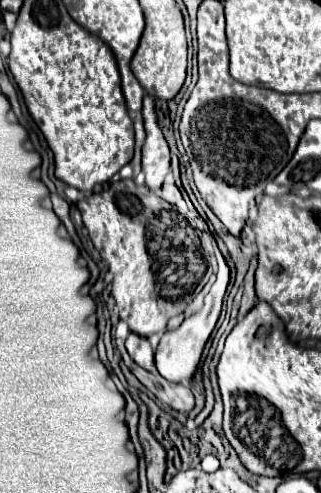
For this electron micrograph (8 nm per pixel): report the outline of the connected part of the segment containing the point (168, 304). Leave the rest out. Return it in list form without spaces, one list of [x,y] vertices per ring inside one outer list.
[[[133,179],[115,181],[109,185],[109,189],[91,193],[89,197],[81,199],[77,207],[95,249],[99,251],[101,259],[109,263],[109,271],[113,273],[111,295],[115,297],[119,317],[129,325],[131,333],[137,333],[141,337],[163,333],[167,329],[167,321],[185,311],[189,295],[201,281],[203,269],[207,269],[207,261],[203,261],[203,249],[199,249],[199,235],[195,233],[195,229],[191,229],[189,221],[179,211],[175,211],[171,203],[151,193],[145,185],[135,185]]]

